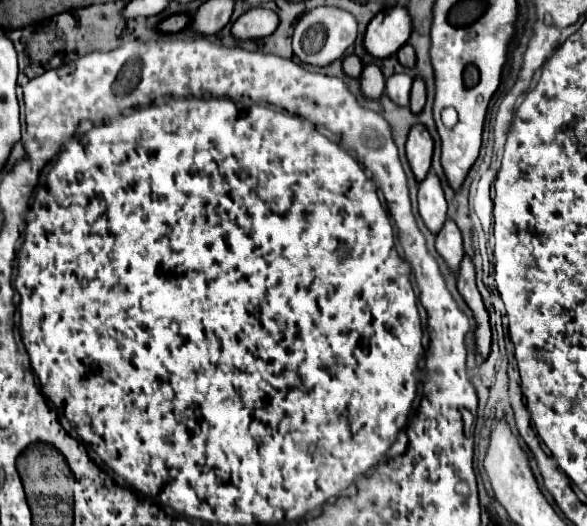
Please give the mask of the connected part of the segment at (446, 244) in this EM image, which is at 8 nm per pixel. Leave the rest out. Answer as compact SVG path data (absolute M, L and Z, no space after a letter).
M451 219L445 223L445 227L441 229L441 233L437 235L435 247L437 247L437 253L445 259L449 271L457 273L459 265L461 265L461 261L465 257L465 253L463 253L461 231L457 229L457 225Z

